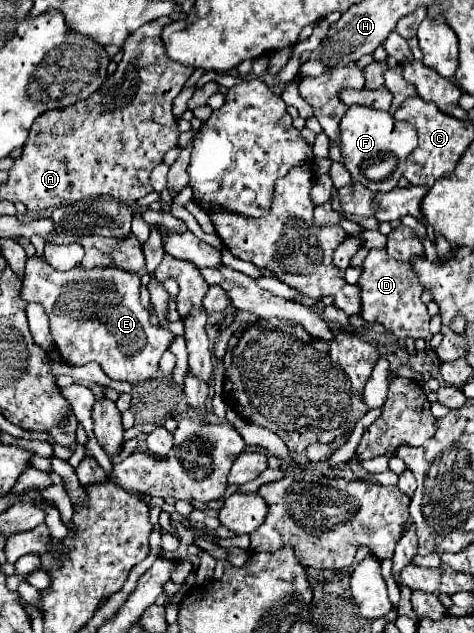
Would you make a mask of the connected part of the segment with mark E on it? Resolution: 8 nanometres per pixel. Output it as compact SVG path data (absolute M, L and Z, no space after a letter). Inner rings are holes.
M39 257L27 259L25 273L23 299L43 305L55 349L65 363L85 365L97 361L107 377L129 383L141 383L157 375L159 361L171 347L175 335L169 329L149 323L149 313L141 305L139 275L111 267L57 271Z

